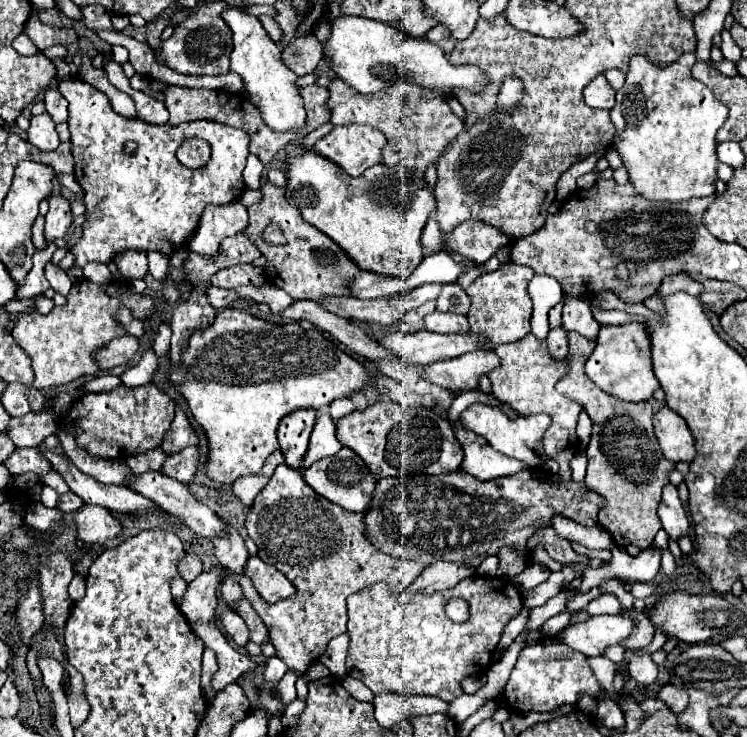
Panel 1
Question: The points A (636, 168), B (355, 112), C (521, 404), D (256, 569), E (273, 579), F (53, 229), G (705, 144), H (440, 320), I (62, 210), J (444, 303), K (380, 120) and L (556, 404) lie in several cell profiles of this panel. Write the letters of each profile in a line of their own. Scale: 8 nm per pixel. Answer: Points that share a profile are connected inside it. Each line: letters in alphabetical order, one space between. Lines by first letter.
A G
B K
C L
D E
F I
H
J

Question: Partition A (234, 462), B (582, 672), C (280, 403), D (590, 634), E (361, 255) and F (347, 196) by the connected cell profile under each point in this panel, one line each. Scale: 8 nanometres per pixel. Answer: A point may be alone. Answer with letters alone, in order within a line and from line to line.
A C
B
D
E F

